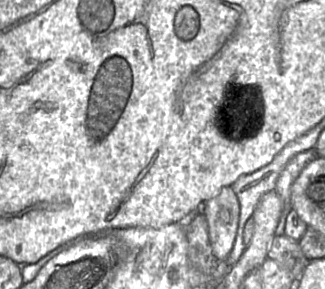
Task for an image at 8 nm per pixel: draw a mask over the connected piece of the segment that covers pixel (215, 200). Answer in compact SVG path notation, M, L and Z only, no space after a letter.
M231 186L223 187L218 194L200 208L208 225L212 253L221 263L226 262L233 248L240 205Z

